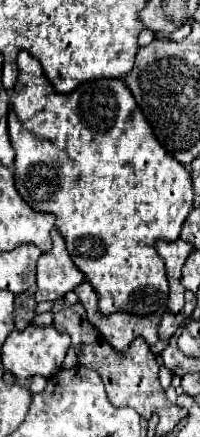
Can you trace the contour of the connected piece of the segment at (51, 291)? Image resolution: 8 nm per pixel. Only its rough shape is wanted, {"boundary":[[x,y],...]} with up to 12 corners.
{"boundary":[[58,229],[38,259],[38,303],[58,301],[84,281]]}

